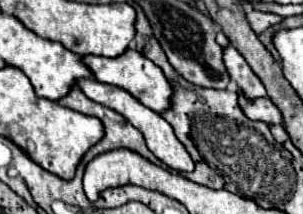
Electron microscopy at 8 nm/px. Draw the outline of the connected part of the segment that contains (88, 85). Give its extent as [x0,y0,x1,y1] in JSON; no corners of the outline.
[77,78,193,172]

